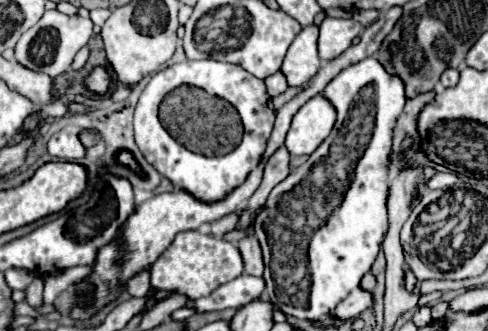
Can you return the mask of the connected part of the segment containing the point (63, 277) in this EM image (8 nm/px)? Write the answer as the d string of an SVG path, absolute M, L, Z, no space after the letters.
M74 266L74 268L68 268L68 270L62 270L62 272L56 272L52 276L46 278L46 284L44 284L44 304L52 304L54 298L70 288L76 280L84 278L90 274L90 266Z

